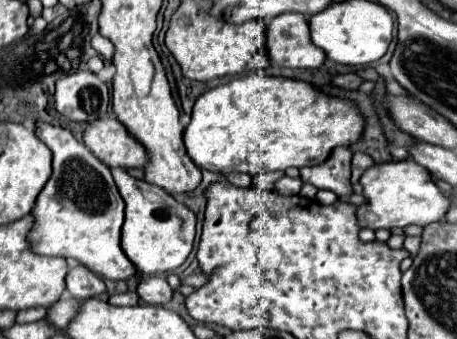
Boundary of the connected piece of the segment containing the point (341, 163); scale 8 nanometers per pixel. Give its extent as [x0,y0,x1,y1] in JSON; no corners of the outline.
[301,148,351,198]

